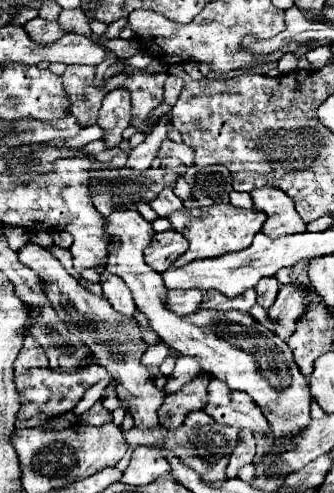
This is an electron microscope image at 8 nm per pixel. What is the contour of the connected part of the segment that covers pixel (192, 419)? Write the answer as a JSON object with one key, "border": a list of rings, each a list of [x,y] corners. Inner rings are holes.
{"border":[[[202,410],[190,412],[190,414],[186,416],[186,420],[184,420],[184,424],[190,426],[190,428],[194,428],[194,426],[204,426],[204,424],[210,424],[210,422],[212,422],[212,418],[210,418],[206,412],[202,412]]]}

